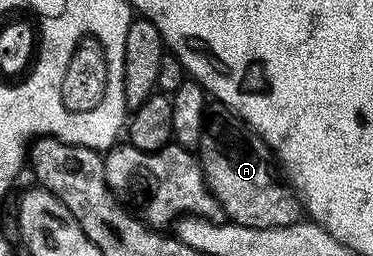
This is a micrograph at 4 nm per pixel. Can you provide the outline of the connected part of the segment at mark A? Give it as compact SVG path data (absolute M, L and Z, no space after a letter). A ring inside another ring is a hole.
M218 106L215 109L206 121L206 157L203 155L200 163L206 184L221 211L226 211L233 223L249 228L279 228L299 223L301 216L298 215L304 212L299 193L289 183L282 184L283 177L273 148L269 148L249 124L230 124L232 113L229 108Z

